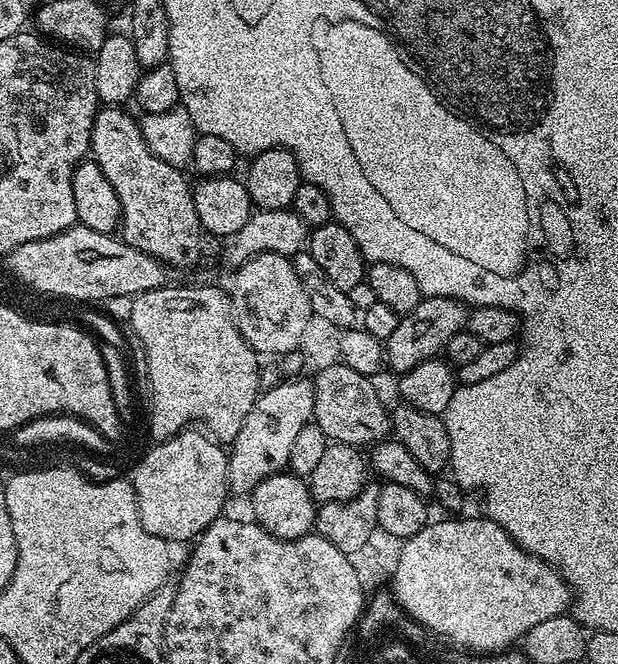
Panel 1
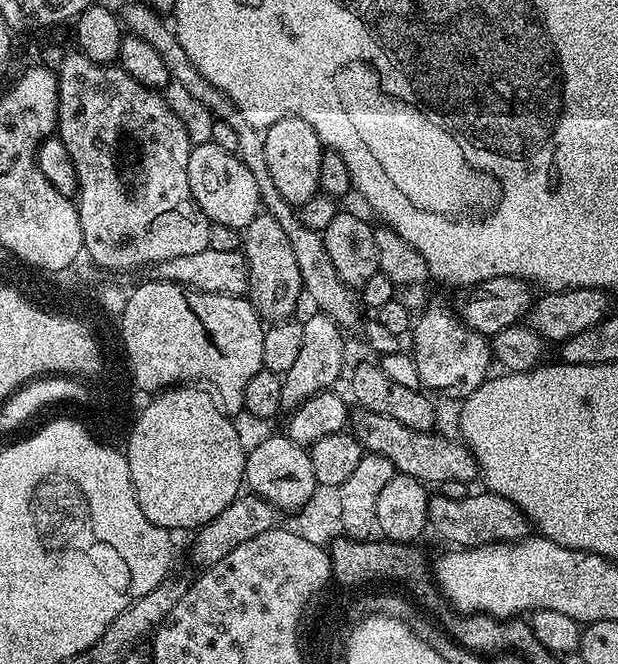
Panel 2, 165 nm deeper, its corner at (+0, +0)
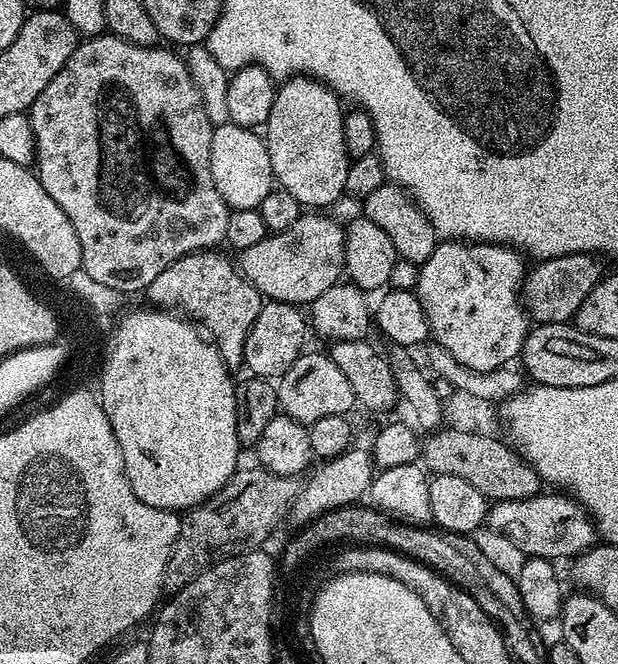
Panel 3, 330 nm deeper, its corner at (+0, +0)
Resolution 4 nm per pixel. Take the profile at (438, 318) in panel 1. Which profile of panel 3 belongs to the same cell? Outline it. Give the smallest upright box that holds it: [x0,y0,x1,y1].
[522,252,602,324]

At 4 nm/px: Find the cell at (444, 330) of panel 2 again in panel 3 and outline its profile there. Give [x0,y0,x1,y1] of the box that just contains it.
[414,239,530,372]

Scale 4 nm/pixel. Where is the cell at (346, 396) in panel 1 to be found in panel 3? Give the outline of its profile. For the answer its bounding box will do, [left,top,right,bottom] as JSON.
[422,428,541,502]

